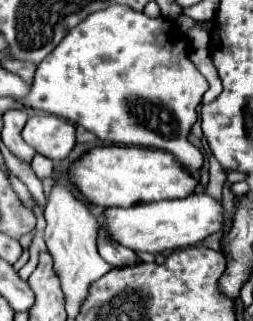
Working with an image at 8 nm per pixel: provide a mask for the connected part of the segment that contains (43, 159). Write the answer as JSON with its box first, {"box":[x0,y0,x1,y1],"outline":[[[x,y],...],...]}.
{"box":[31,154,53,178],"outline":[[[35,154],[33,160],[31,160],[31,166],[37,174],[37,178],[45,178],[45,176],[51,176],[53,174],[53,162],[47,158],[47,156],[41,156],[41,154]]]}

